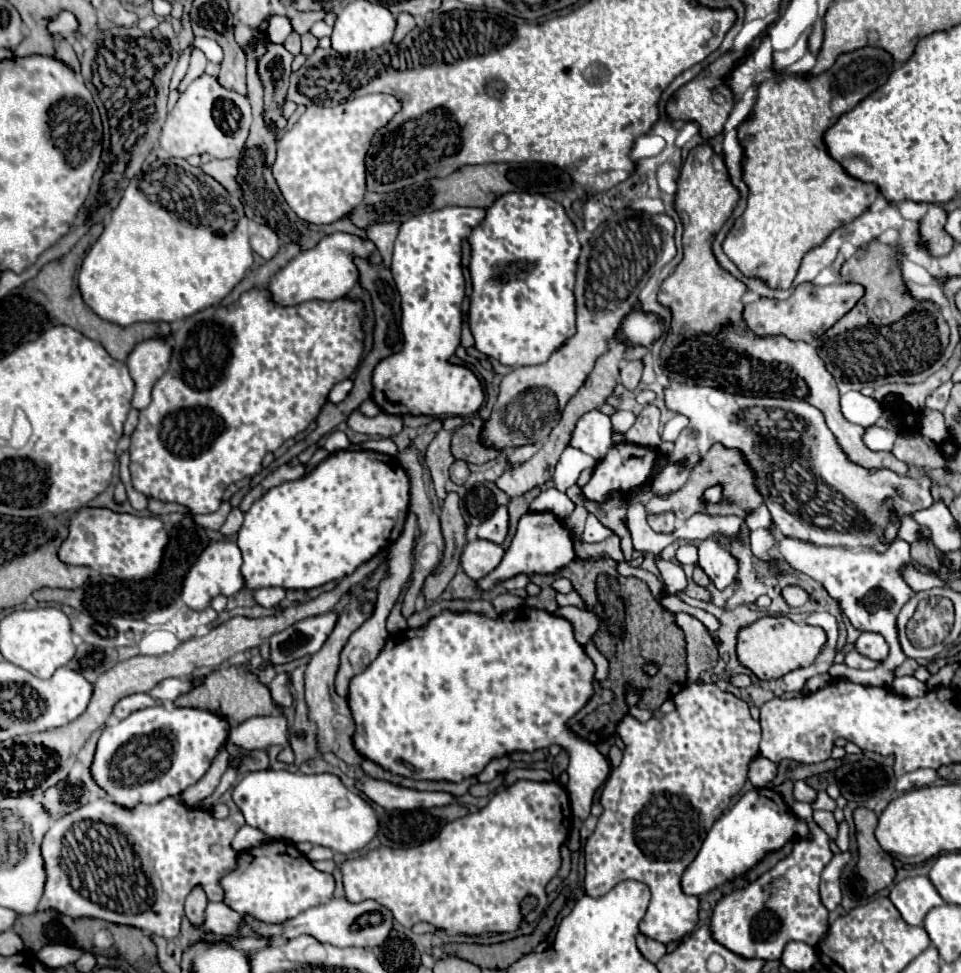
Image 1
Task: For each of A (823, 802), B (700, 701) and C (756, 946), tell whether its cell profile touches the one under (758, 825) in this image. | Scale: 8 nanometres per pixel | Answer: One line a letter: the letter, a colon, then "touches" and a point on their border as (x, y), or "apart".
A: apart
B: touches (696, 856)
C: touches (793, 816)

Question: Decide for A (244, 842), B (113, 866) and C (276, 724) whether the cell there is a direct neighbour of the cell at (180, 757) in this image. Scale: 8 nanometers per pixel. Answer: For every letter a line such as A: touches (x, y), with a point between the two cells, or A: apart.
A: apart
B: touches (139, 804)
C: touches (226, 736)

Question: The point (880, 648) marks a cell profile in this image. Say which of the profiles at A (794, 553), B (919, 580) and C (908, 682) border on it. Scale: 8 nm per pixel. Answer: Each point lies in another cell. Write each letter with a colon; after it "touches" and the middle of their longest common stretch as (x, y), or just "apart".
A: touches (885, 640)
B: apart
C: apart

